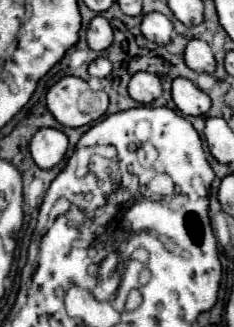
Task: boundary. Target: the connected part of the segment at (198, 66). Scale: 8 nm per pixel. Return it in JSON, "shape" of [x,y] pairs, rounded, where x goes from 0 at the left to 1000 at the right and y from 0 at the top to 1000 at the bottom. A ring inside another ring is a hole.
{"shape":[[[812,122],[786,159],[786,183],[803,196],[803,208],[838,214],[838,220],[880,220],[906,226],[923,214],[923,183],[906,165],[906,147],[863,128],[863,122]]]}

